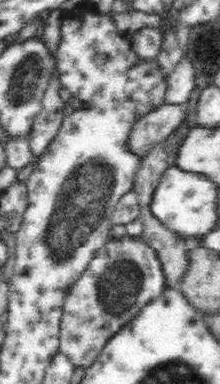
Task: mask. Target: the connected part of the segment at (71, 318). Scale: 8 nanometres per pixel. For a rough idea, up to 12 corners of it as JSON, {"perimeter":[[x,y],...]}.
{"perimeter":[[140,236],[111,238],[65,300],[59,352],[93,365],[167,288]]}

